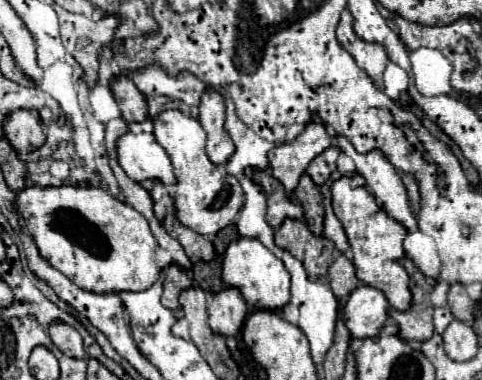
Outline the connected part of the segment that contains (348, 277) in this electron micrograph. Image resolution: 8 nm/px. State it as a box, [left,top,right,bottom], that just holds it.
[327,255,359,301]

